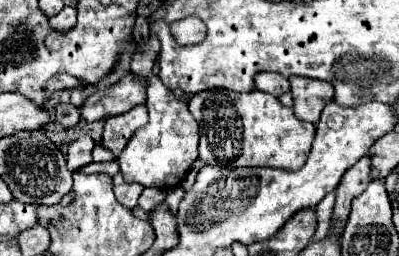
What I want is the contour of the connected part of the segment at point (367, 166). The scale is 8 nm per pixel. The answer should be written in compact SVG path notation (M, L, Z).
M363 156L357 160L357 164L353 164L345 176L341 178L335 194L337 194L337 202L335 202L335 210L333 210L333 230L337 234L341 234L347 216L351 212L351 200L355 196L359 196L367 184L371 182L371 160L369 156Z

